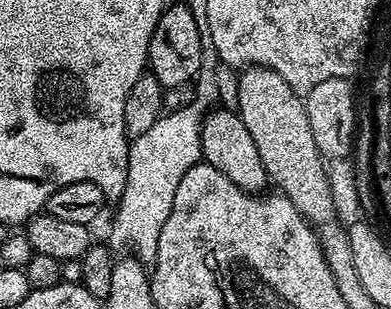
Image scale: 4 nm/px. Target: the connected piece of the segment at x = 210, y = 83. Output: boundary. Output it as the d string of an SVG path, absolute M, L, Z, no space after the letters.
M205 35L201 38L201 70L195 78L196 97L189 107L182 110L162 112L160 119L152 125L143 135L132 138L129 146L129 162L127 163L127 187L123 187L123 195L116 202L117 222L113 225L114 246L130 245L132 256L136 257L142 265L152 267L159 251L159 235L163 232L163 223L167 223L167 215L171 215L171 207L175 203L175 191L183 175L191 171L201 160L201 118L207 110L217 101L217 75L218 70L213 65L218 64L215 43Z

